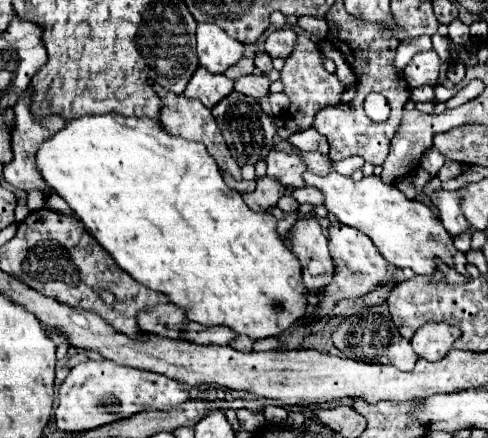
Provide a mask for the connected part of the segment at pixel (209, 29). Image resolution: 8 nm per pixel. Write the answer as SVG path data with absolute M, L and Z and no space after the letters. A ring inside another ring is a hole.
M198 24L196 40L200 66L210 70L212 74L224 74L244 56L244 44L236 38L230 38L216 24Z

